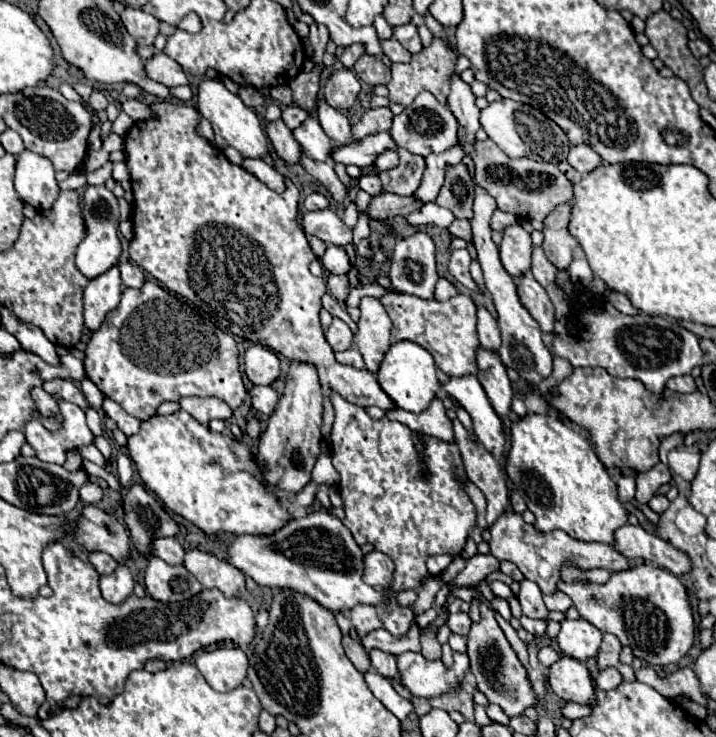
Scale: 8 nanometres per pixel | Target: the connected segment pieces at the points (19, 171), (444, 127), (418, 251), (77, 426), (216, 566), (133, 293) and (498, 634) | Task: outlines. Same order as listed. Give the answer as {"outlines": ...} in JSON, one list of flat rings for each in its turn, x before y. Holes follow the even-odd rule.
{"outlines":[[[30,150,18,154,14,182,18,196,36,210,50,210,60,194,60,186,54,178,54,166,50,160]],[[420,92,414,98,414,102,404,108,402,114,394,116,389,133,392,134,392,138,398,146,410,150,412,154,420,154,420,156,440,154,440,152,446,152,448,148,452,148,458,142,458,138,456,138,458,120,446,104,436,100,436,96,432,92],[414,128,420,128,420,132,414,130]],[[418,230,396,244,390,260,390,282,398,292,432,298,438,282,434,240]],[[58,400,58,408,64,416,64,424,60,430,48,431,42,424,43,417,37,411,36,415,26,422,24,436,26,436,26,442,34,449,38,460,63,466,67,452,92,444,94,434,88,430,86,416,76,404]],[[190,550,186,552,184,566,204,588,218,588,224,596,240,596,244,592,244,574,212,554]],[[146,280,142,288,126,288,116,310,108,312,104,324,92,332,86,348,86,374,100,388,100,392,118,402,128,414,148,420,156,414,156,408,166,402,178,402,184,396,216,396,222,398,232,410,246,398,242,382,236,340,220,330,216,324,204,320,190,304,182,302,154,280]],[[480,604,480,622,472,624,472,634,468,634,468,658,470,658,470,672,476,676,478,690,488,698,490,704,498,704,508,716,520,716,526,708,538,704,538,696,528,680,526,668,520,664,516,652,508,644,502,628,498,626,494,612]]]}

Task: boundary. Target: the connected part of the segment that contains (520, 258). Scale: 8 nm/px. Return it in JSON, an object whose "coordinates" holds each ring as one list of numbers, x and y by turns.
{"coordinates":[[512,224,504,228,498,250,500,250,500,260,504,268,510,272,510,276,518,278,522,272,530,270,532,240,530,234,520,224]]}

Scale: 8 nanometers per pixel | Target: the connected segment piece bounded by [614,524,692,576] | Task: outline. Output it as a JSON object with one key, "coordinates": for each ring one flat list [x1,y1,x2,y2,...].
{"coordinates":[[626,524,616,532,616,542,614,548,620,550,626,558,644,558,654,562,658,568,670,570,674,576,684,576,690,574,690,558,674,548,670,542,648,534,642,526,632,526]]}

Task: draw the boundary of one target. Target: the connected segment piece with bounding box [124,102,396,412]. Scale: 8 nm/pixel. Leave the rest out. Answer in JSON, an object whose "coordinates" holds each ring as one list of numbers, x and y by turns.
{"coordinates":[[158,102,152,104,152,110,156,112,156,118,136,122,124,140,126,164,134,192,134,238,128,248,130,258,168,290,188,298,198,310,210,308,224,330,254,344,272,348,288,360,316,364,322,386,342,394,348,402,364,408,378,406,384,412,396,410,396,404,382,390,372,372,338,364,332,348,326,344,318,318,326,280,308,270,316,256,298,222,298,188,286,180,286,192,276,194,254,174,228,162,220,148,196,134,200,114,194,106,182,102]]}

